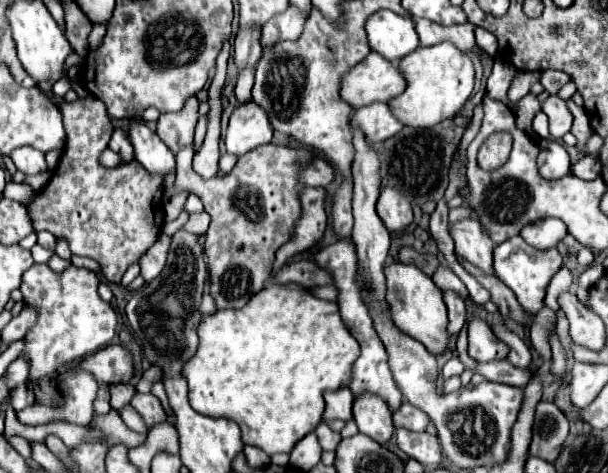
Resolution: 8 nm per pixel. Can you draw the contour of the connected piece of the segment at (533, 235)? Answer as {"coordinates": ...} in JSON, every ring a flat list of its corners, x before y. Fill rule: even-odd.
{"coordinates":[[550,217,528,225,526,229,522,229,520,235,528,245,536,249,552,249,564,241,564,237,568,235,568,227,560,219]]}

